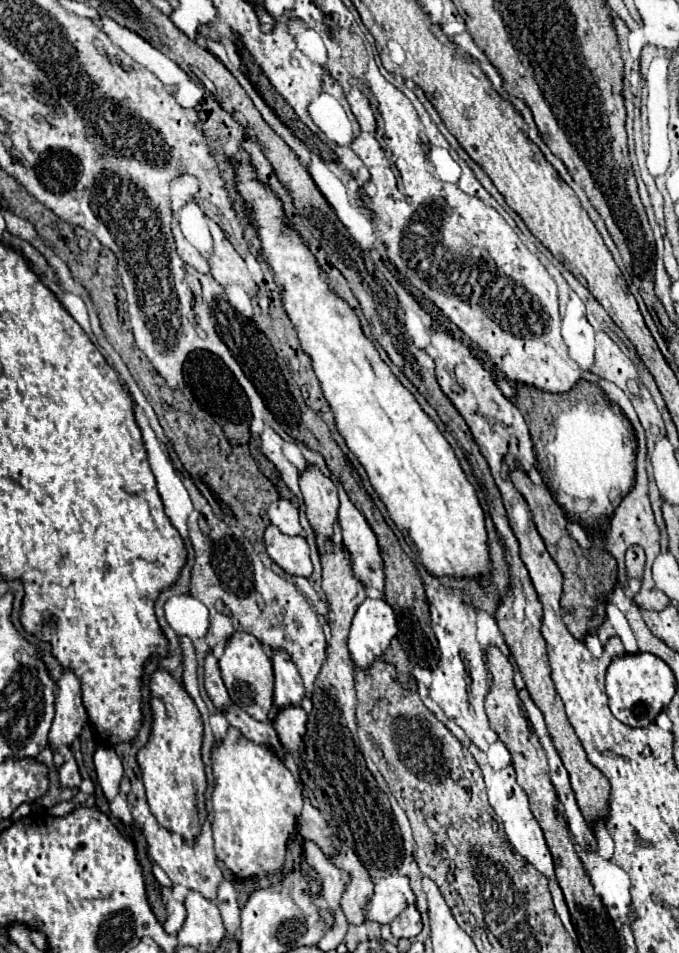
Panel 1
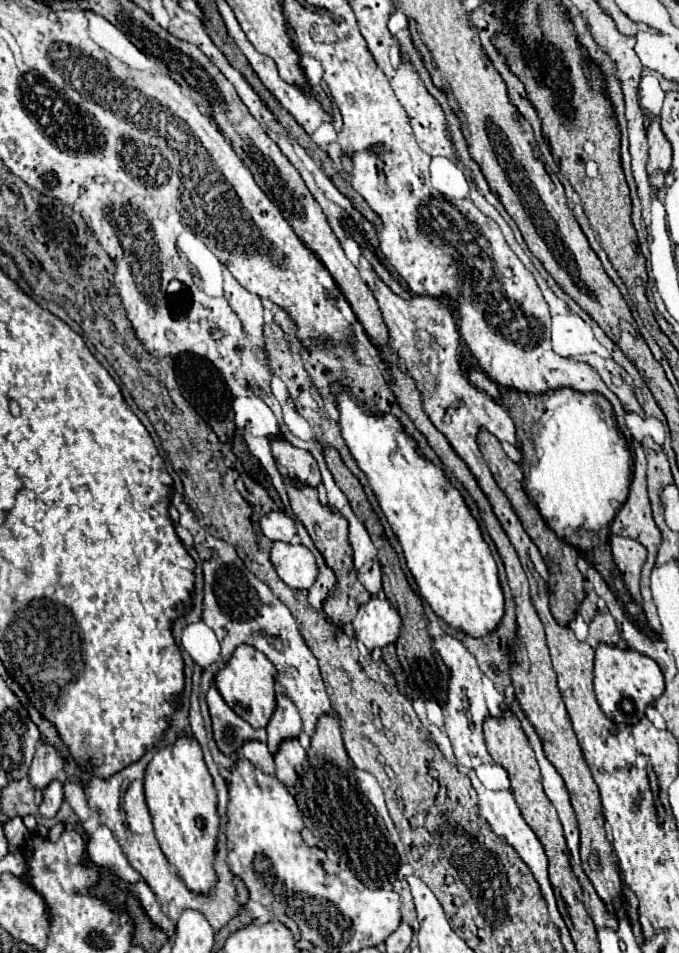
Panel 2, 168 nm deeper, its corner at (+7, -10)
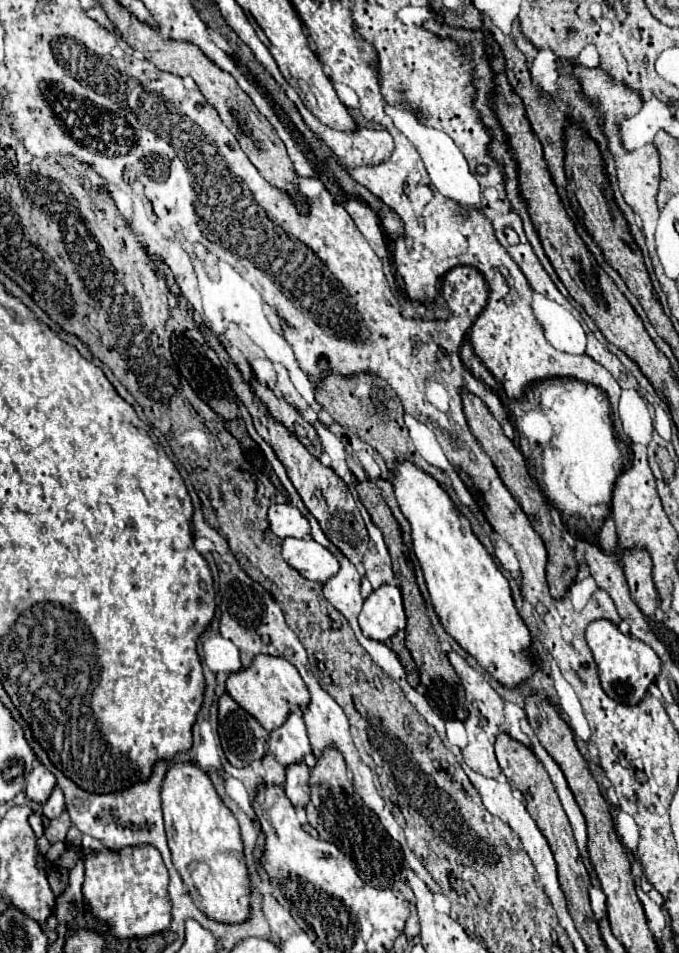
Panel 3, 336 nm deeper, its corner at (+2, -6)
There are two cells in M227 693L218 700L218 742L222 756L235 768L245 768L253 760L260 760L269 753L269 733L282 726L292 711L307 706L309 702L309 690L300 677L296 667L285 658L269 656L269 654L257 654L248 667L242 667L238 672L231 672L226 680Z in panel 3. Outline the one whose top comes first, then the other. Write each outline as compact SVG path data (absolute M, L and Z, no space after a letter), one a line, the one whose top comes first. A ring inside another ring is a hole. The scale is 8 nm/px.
M257 654L248 667L231 672L226 680L226 691L269 733L282 726L292 711L307 706L309 702L309 690L296 667L285 658L269 654Z
M228 693L220 696L217 705L219 722L217 730L219 733L220 752L232 766L235 766L235 768L245 768L253 760L260 760L266 753L269 753L269 732L258 723L254 716L246 712L244 708L241 708Z

